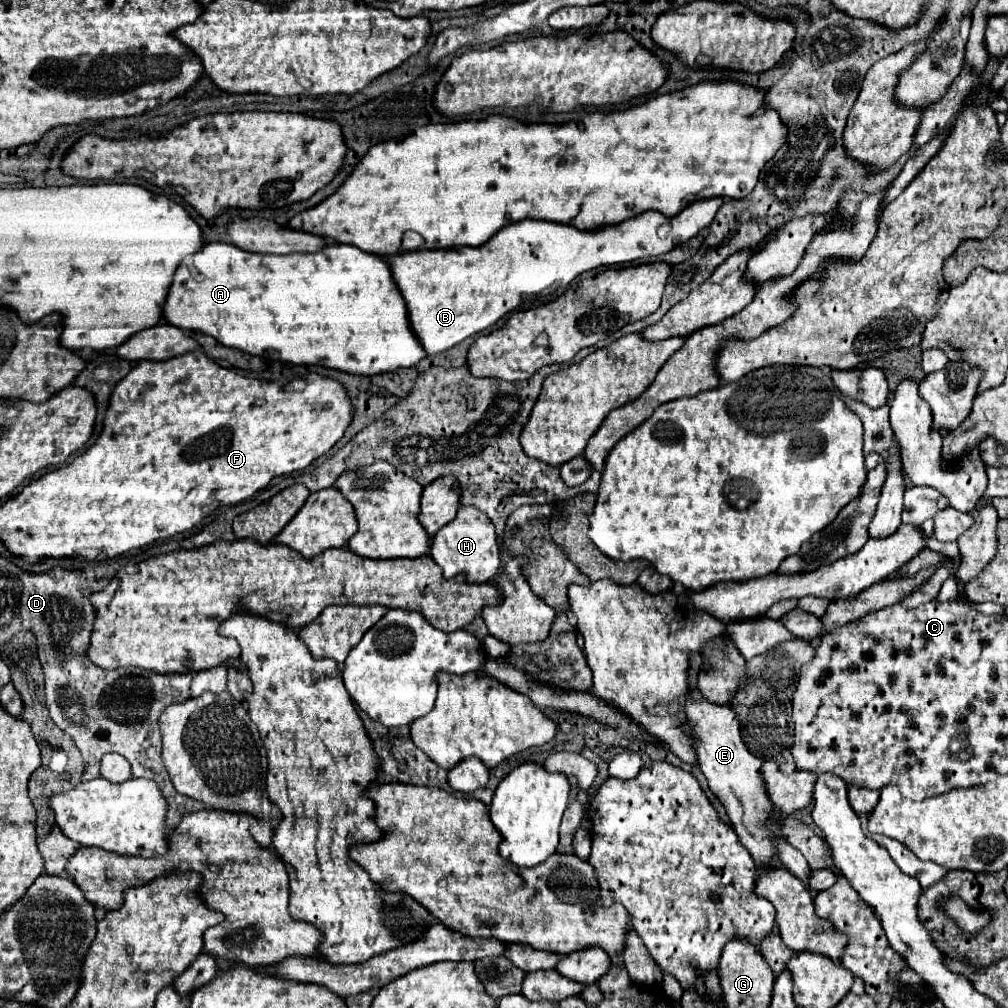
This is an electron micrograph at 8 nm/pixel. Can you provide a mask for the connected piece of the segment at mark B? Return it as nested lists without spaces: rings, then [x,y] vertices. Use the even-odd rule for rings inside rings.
[[[702,199],[686,207],[686,211],[674,219],[666,219],[666,215],[656,211],[646,211],[646,215],[636,215],[634,219],[618,223],[618,227],[602,227],[602,231],[574,231],[560,223],[526,219],[502,227],[486,247],[406,251],[386,257],[386,263],[406,301],[410,327],[416,339],[426,355],[436,355],[492,327],[528,295],[566,287],[580,273],[600,265],[620,265],[668,253],[708,227],[722,201],[724,199]]]

